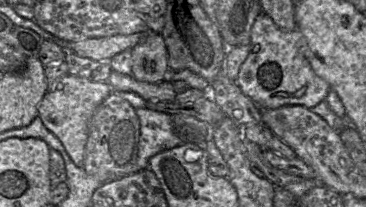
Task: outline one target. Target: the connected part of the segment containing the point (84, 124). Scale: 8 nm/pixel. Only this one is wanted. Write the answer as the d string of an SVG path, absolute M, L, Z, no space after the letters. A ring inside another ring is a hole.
M65 75L48 87L38 104L38 117L48 130L59 138L77 166L83 166L89 123L93 112L111 92L113 90L107 82L95 82L86 78Z

